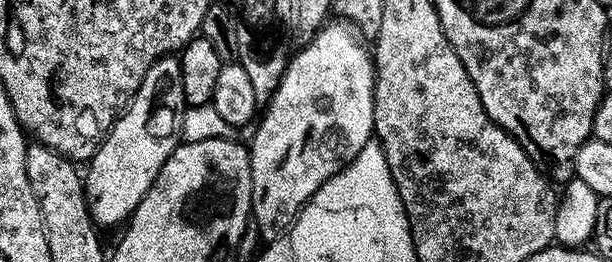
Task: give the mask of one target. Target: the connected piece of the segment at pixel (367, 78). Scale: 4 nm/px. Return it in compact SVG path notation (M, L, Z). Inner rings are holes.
M341 18L335 19L302 47L306 48L295 51L286 65L280 86L265 105L262 121L261 116L257 121L254 141L248 144L252 178L250 215L253 227L254 224L258 227L266 242L283 236L302 211L303 204L310 203L312 194L316 194L328 178L351 164L374 136L374 62L354 25Z

